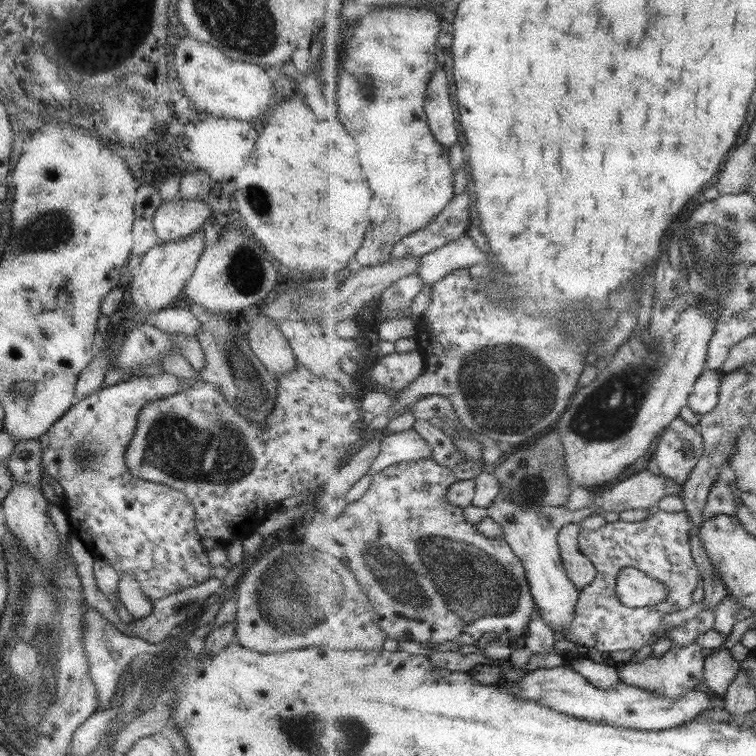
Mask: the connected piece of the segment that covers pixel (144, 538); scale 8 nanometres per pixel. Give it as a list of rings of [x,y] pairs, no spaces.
[[[161,372],[160,374],[156,374],[156,376],[140,376],[140,378],[134,378],[134,380],[128,380],[126,382],[121,381],[118,384],[114,384],[114,386],[102,387],[100,390],[88,395],[77,404],[72,405],[66,411],[66,414],[63,414],[56,422],[54,422],[54,424],[39,438],[42,446],[41,465],[43,472],[46,472],[48,476],[52,476],[52,478],[54,478],[54,480],[62,486],[64,494],[64,507],[68,513],[73,532],[75,532],[79,539],[86,544],[94,556],[109,562],[115,568],[120,577],[125,574],[131,574],[134,576],[134,578],[140,583],[140,586],[144,591],[144,596],[152,602],[165,598],[170,594],[180,592],[181,590],[198,586],[210,577],[208,550],[202,545],[202,538],[196,530],[194,506],[192,506],[188,497],[183,492],[170,488],[168,485],[154,483],[132,476],[125,463],[126,450],[128,450],[130,439],[134,436],[134,431],[136,430],[138,422],[137,418],[142,410],[142,407],[149,402],[166,398],[174,393],[179,393],[181,391],[181,387],[180,380],[178,379],[179,377],[174,376],[174,374]]]

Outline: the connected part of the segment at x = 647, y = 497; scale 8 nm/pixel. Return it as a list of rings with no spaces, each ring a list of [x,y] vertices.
[[[642,471],[605,489],[593,491],[595,508],[608,512],[626,512],[650,508],[660,502],[668,492],[667,477],[656,475],[651,471]]]

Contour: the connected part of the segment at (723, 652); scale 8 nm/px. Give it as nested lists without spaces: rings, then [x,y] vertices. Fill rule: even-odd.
[[[719,648],[707,658],[706,682],[704,688],[713,695],[724,697],[728,694],[730,685],[737,679],[741,669],[738,662],[728,648]]]

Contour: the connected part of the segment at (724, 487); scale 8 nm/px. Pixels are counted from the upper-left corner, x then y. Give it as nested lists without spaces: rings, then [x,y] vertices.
[[[718,477],[712,487],[712,494],[709,498],[709,505],[705,510],[705,520],[725,514],[737,517],[741,506],[739,496],[732,486],[732,482]]]

